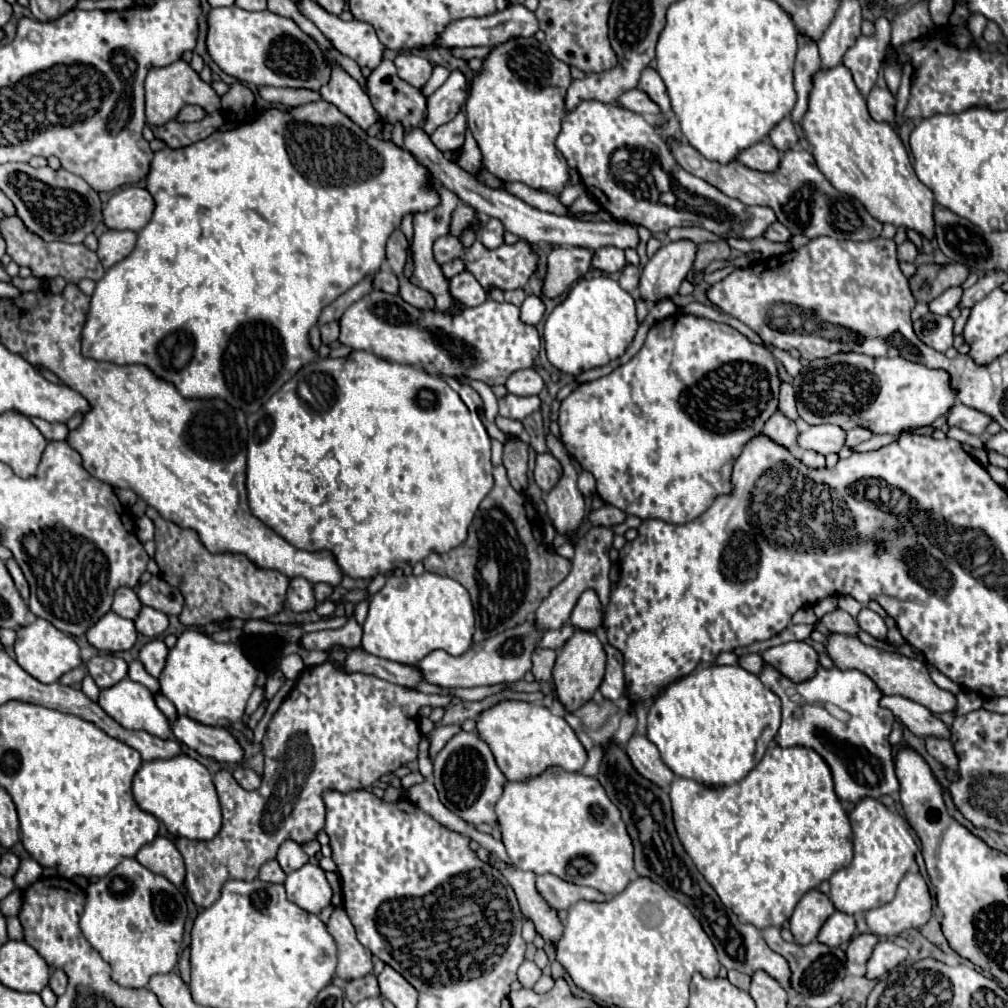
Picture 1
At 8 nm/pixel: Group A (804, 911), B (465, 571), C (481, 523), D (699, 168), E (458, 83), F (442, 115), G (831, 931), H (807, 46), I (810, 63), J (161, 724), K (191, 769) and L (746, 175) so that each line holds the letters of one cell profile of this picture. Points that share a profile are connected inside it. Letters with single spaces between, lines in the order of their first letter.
A
B C
D L
E F
G
H I
J
K

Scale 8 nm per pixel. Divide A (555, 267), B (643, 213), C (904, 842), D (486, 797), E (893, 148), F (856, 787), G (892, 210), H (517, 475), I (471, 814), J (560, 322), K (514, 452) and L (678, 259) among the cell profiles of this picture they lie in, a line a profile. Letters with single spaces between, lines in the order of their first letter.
A
B
C
D I
E G
F
H K
J
L

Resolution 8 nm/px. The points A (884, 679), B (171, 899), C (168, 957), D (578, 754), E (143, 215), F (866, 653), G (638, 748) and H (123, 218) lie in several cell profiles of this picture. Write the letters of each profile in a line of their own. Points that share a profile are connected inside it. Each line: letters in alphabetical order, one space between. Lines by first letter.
A F
B C
D
E H
G

